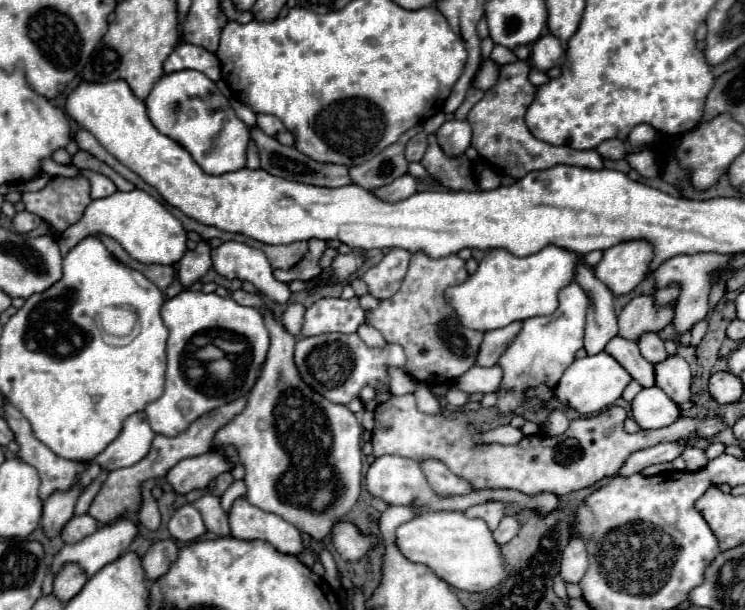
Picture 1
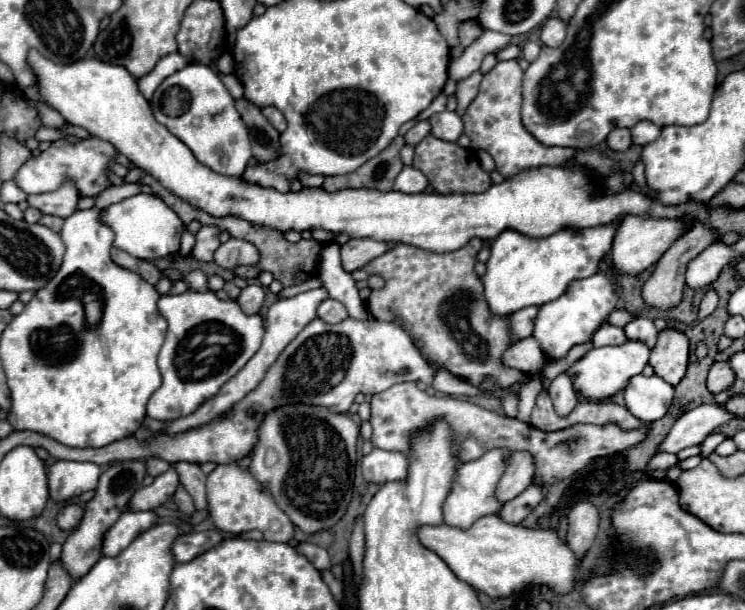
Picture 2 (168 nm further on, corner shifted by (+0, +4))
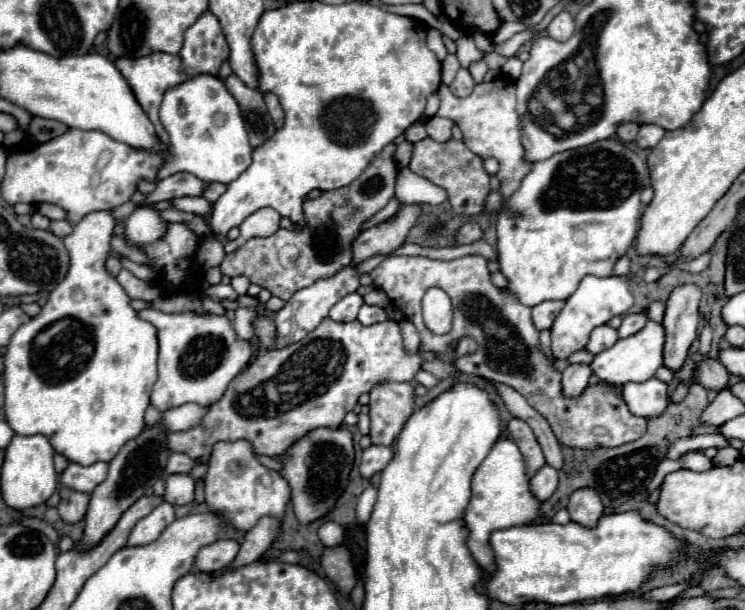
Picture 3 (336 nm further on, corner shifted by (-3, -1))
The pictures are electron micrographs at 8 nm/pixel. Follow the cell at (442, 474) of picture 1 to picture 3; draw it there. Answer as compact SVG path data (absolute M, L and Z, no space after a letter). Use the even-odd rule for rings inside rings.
M498 440L472 476L472 498L470 498L470 504L466 506L464 516L462 516L464 526L468 530L466 546L472 554L472 558L484 570L492 570L494 556L488 546L490 532L528 524L538 516L538 510L540 510L540 502L530 494L528 476L524 470L524 460L522 460L522 454L520 454L516 442Z

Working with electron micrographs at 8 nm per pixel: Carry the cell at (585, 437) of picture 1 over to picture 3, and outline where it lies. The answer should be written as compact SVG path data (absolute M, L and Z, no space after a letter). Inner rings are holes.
M408 382L378 384L370 392L372 444L392 446L416 406L414 388Z

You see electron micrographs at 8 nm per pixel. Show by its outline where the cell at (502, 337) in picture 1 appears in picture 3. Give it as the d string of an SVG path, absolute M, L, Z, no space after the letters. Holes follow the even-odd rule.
M542 302L532 308L532 320L538 330L548 330L552 326L552 320L562 310L564 302Z

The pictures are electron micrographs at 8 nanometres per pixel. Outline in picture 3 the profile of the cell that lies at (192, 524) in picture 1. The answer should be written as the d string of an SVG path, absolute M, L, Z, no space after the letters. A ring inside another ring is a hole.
M172 474L166 476L166 492L164 498L172 506L182 506L194 502L194 488L196 482L186 474Z

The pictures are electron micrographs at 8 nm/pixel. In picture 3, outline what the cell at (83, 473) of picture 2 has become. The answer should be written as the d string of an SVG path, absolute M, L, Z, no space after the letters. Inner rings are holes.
M70 462L68 468L60 474L60 484L76 492L90 494L106 478L106 472L108 472L108 462L94 462L90 466L80 466Z

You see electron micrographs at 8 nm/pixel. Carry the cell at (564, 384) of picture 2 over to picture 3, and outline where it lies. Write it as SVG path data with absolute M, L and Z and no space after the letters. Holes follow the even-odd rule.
M586 364L566 366L566 370L562 372L562 392L566 392L566 396L570 398L580 396L588 386L590 376L592 376L592 370Z

